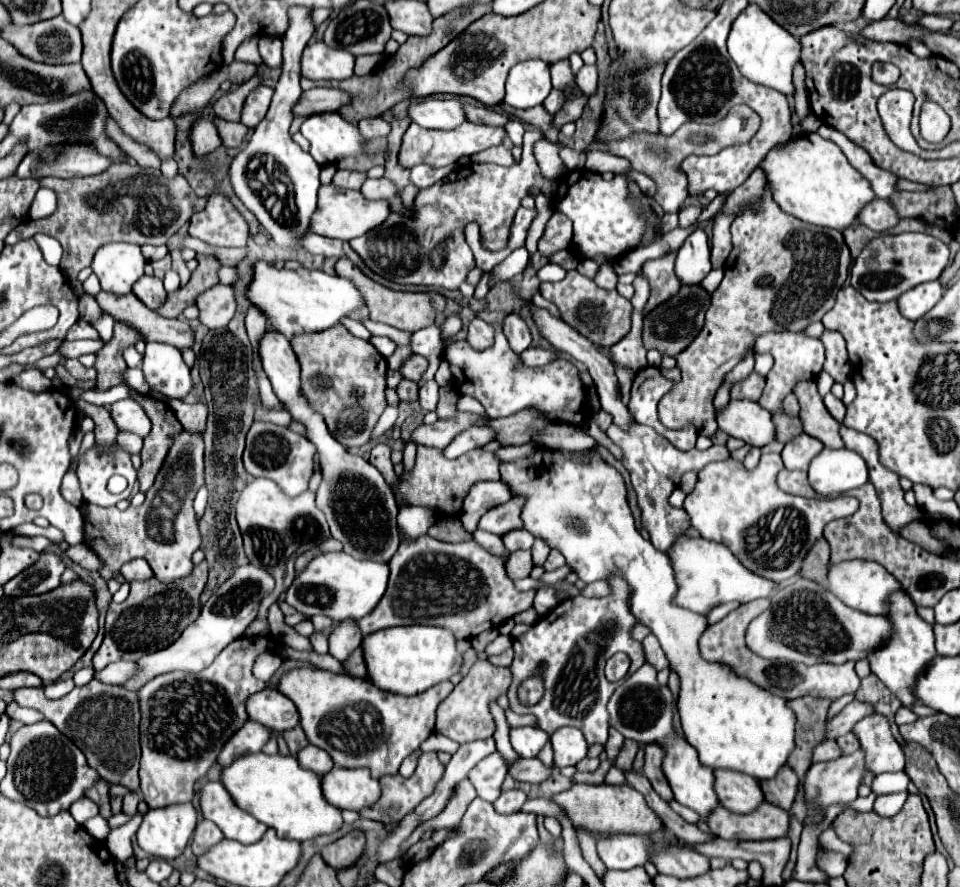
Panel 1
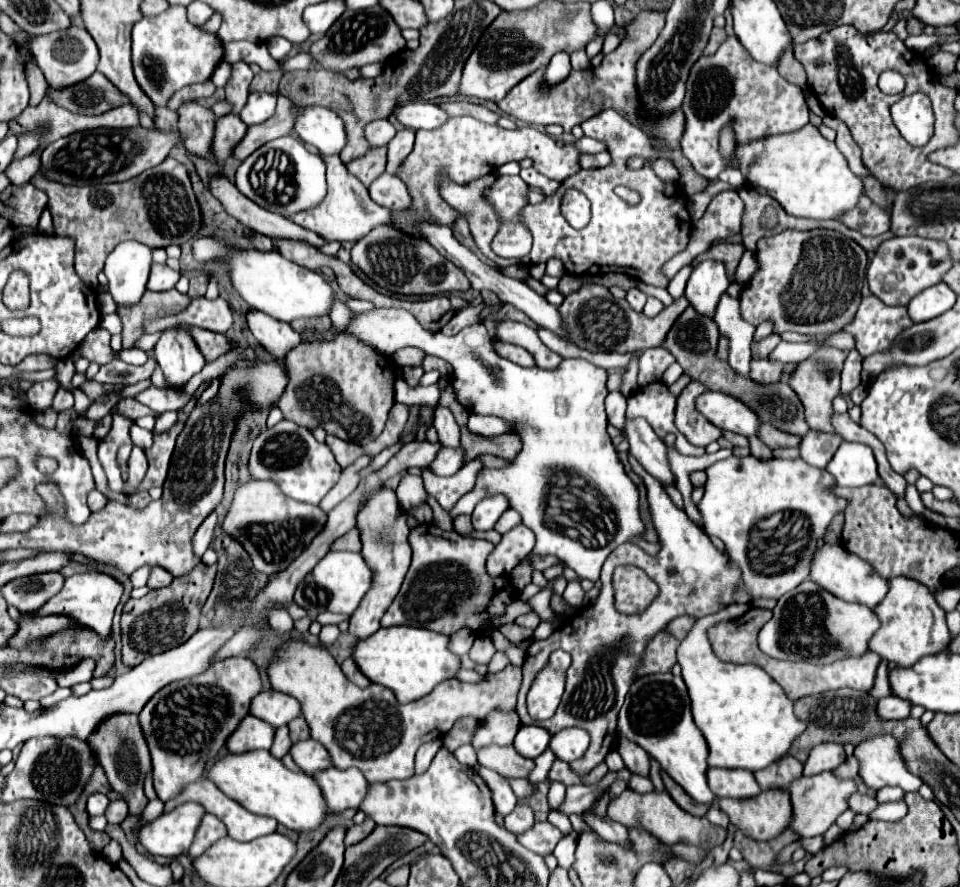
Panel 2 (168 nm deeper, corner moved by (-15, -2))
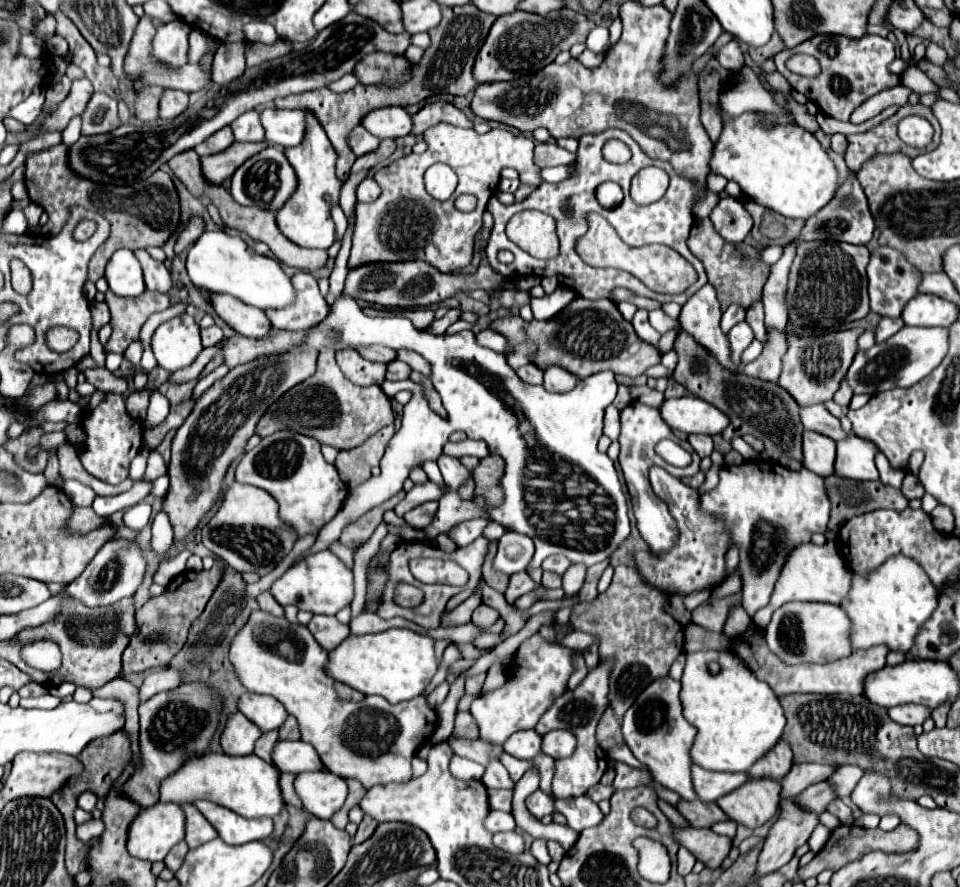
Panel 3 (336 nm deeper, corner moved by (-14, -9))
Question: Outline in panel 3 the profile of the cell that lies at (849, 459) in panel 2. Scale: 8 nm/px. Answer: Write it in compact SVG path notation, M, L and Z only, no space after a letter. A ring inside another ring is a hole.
M848 435L846 439L838 441L836 473L850 479L878 479L878 469L874 465L876 453L876 443L858 435Z

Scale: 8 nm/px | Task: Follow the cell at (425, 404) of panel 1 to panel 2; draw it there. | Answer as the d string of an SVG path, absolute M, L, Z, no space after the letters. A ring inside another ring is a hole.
M445 406L435 408L435 422L433 426L437 428L439 442L443 446L459 446L459 426L453 418L453 412Z

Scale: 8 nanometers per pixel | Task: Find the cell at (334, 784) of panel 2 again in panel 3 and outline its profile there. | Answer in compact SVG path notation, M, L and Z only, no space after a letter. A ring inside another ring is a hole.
M304 771L294 777L294 791L306 811L320 819L330 819L344 805L348 785L334 773Z

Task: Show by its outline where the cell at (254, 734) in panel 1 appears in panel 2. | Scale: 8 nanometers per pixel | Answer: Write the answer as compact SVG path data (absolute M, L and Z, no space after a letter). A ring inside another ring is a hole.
M249 714L247 718L243 718L233 736L227 740L227 750L231 754L243 754L259 748L269 750L273 738L275 738L275 728Z

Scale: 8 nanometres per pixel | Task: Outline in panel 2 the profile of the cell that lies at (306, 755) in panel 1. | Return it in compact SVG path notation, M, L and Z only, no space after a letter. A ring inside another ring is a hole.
M305 740L305 742L297 742L291 746L291 754L293 760L297 762L297 766L305 772L305 774L317 774L321 770L327 770L333 766L331 756L325 752L325 748L315 742L315 740Z

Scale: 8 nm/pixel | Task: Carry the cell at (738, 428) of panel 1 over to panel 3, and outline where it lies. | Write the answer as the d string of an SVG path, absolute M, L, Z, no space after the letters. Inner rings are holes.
M692 395L666 399L660 405L660 411L662 419L666 419L670 429L678 429L686 435L690 433L718 435L728 425L728 419L722 411Z

